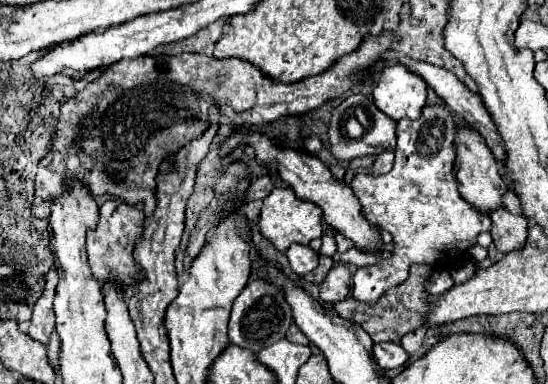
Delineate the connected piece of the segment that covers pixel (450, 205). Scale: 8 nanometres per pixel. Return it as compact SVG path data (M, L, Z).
M426 106L422 110L422 116L418 120L408 120L402 118L398 122L396 128L396 150L394 150L394 168L388 174L382 176L354 176L352 180L352 190L362 206L362 214L364 218L378 228L384 228L392 234L392 242L394 242L394 250L392 250L392 258L376 262L374 266L364 266L358 268L356 274L352 276L352 296L360 302L376 302L376 298L380 298L380 294L392 286L402 284L408 278L408 270L412 264L428 264L432 268L440 268L446 264L456 264L462 258L466 258L464 254L468 252L470 246L476 244L476 236L480 232L488 232L490 230L490 218L486 214L482 214L480 210L476 210L474 206L470 206L458 192L458 184L454 178L454 146L452 146L452 138L454 138L456 126L450 118L450 110L446 106Z

